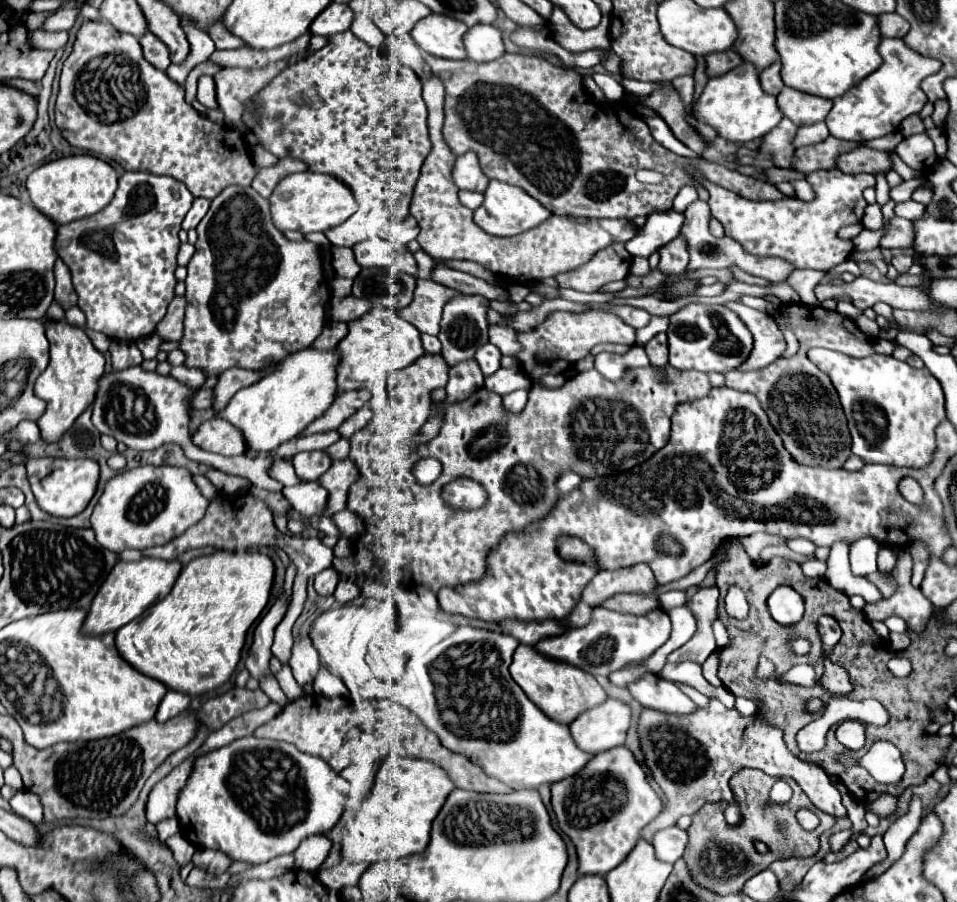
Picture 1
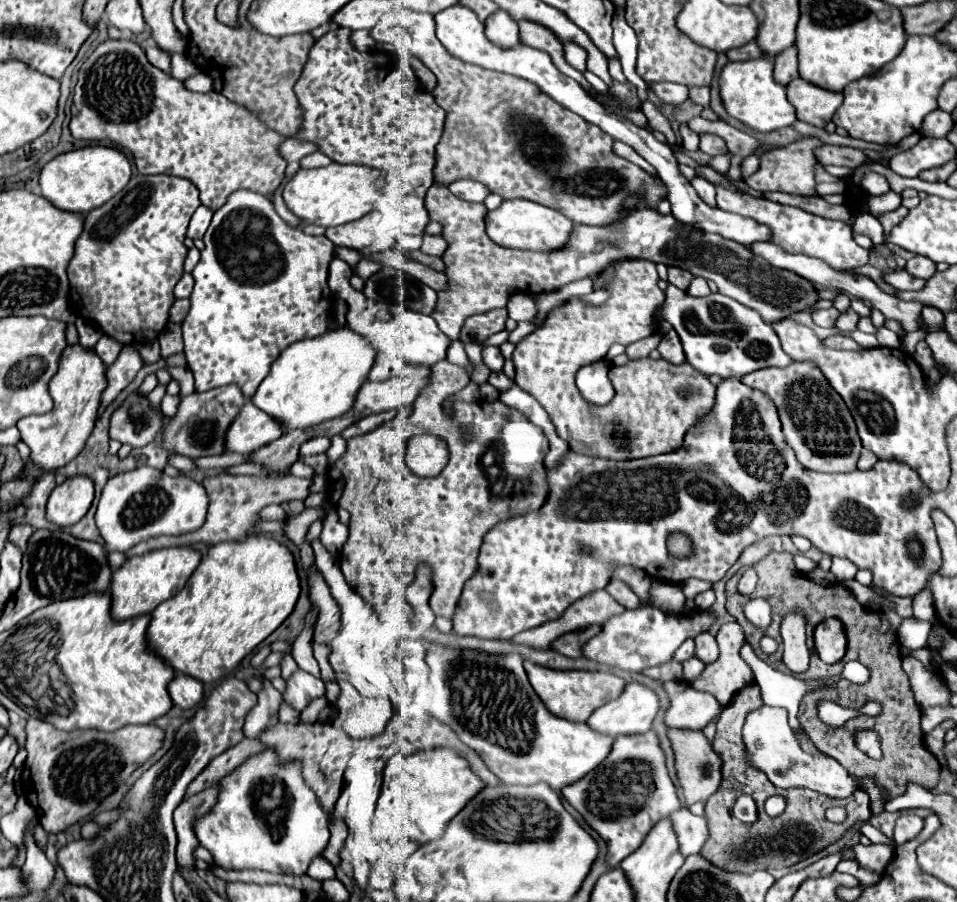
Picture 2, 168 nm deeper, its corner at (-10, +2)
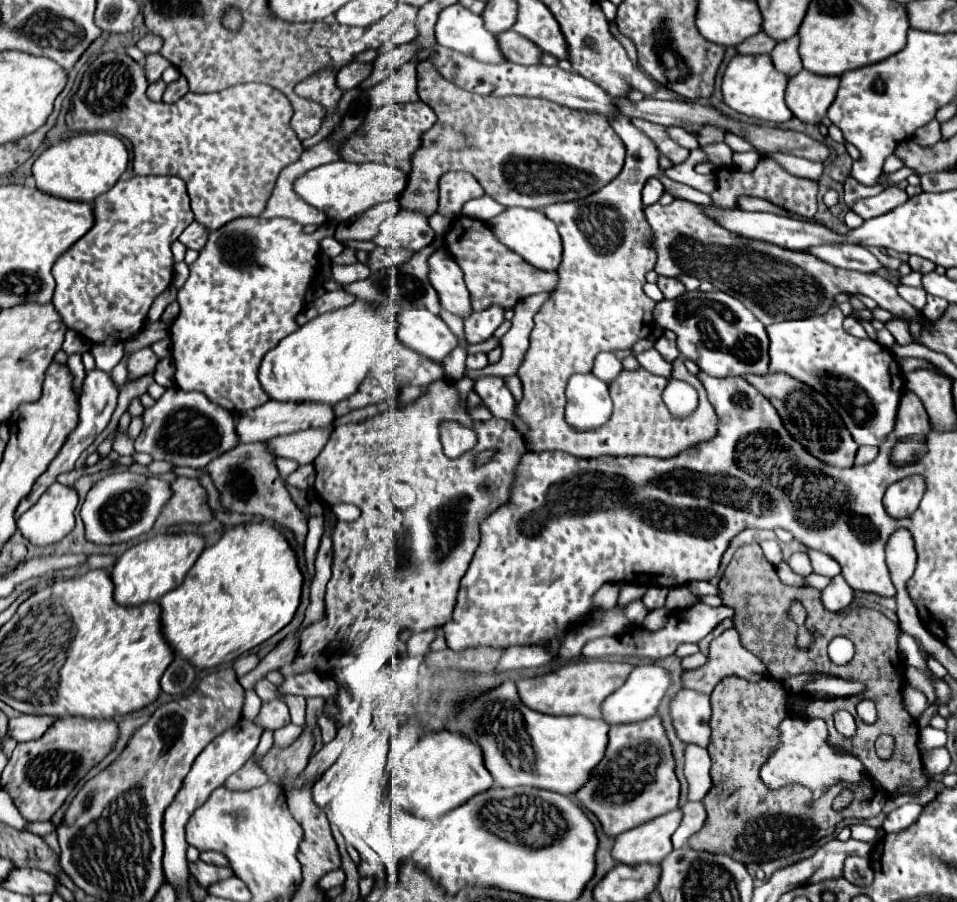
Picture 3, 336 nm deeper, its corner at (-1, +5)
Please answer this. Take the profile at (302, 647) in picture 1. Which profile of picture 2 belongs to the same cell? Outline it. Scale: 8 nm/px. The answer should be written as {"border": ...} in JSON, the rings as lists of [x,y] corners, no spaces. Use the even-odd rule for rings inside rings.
{"border":[[[298,669],[296,673],[292,673],[292,677],[288,679],[288,687],[284,693],[284,699],[296,707],[298,711],[302,711],[312,699],[324,695],[324,681],[320,681],[318,677],[310,675],[304,669]]]}

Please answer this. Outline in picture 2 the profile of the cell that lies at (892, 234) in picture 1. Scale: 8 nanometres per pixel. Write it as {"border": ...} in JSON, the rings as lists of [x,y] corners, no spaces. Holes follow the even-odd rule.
{"border":[[[898,207],[896,211],[890,211],[890,213],[884,213],[884,215],[880,215],[880,223],[882,223],[882,227],[884,227],[884,239],[888,241],[888,237],[890,237],[890,231],[904,219],[908,215],[908,209],[906,207]]]}

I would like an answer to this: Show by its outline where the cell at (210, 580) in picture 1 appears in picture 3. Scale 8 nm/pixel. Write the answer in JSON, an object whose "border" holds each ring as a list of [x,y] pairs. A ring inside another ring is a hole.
{"border":[[[249,522],[231,528],[215,546],[203,550],[195,566],[185,576],[183,584],[161,598],[159,604],[163,610],[163,634],[175,654],[191,660],[191,664],[195,664],[195,668],[199,670],[233,662],[241,654],[269,640],[293,620],[301,602],[301,586],[303,574],[299,570],[297,554],[289,546],[287,538],[273,524]]]}

